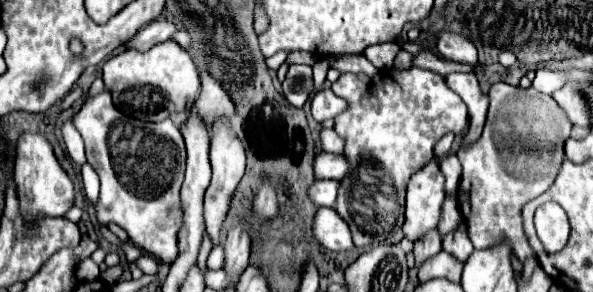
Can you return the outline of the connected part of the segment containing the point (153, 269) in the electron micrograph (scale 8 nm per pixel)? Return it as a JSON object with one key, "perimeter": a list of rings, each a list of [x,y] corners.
{"perimeter":[[[150,255],[142,256],[135,261],[135,264],[144,274],[149,275],[157,273],[159,267],[161,266],[161,262]]]}

